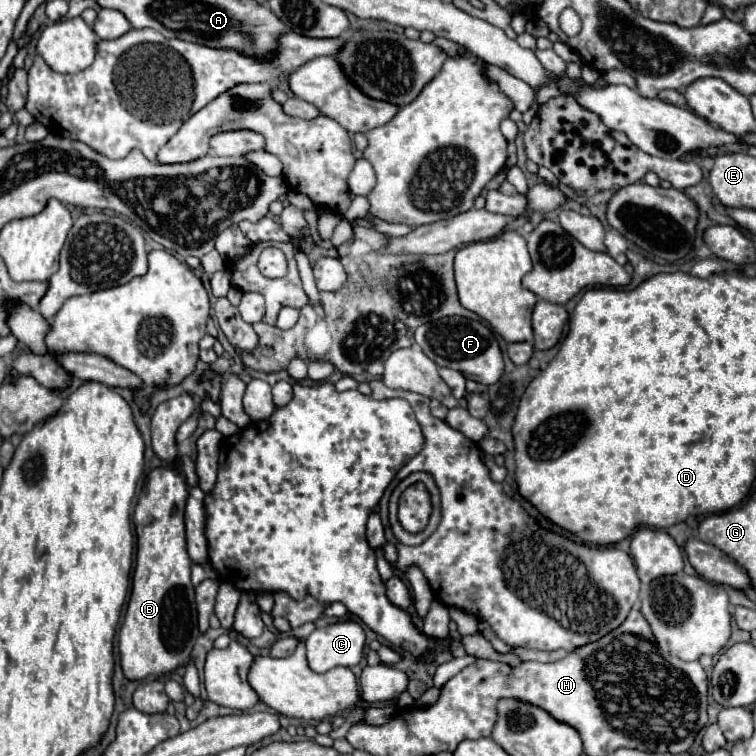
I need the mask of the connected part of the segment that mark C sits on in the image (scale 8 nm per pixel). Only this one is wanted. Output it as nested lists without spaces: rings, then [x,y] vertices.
[[[335,622],[315,628],[307,644],[307,662],[313,672],[327,672],[337,666],[355,666],[363,658],[365,632],[359,622]]]

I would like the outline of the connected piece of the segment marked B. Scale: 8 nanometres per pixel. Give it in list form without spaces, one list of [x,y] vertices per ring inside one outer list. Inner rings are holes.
[[[155,468],[139,494],[133,522],[137,532],[137,566],[133,572],[133,588],[127,604],[127,618],[119,630],[119,656],[121,670],[127,680],[145,680],[147,676],[165,676],[177,670],[183,662],[189,660],[191,650],[199,638],[197,628],[197,606],[195,606],[195,588],[191,584],[191,560],[187,560],[185,548],[185,524],[183,510],[189,490],[183,474],[173,468]]]

